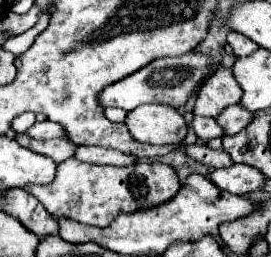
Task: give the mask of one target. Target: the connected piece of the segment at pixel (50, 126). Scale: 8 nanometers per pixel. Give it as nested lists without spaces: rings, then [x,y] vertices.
[[[50,119],[42,121],[42,123],[34,123],[28,131],[30,137],[34,139],[58,139],[58,137],[68,137],[64,127],[60,127],[60,123],[52,123]]]

